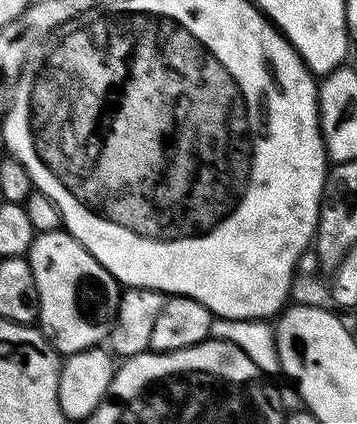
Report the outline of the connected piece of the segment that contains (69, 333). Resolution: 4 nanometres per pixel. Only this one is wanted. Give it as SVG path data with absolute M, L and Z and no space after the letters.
M57 229L36 234L27 260L37 285L37 325L54 350L66 357L104 340L113 304L118 302L119 284L71 234Z

